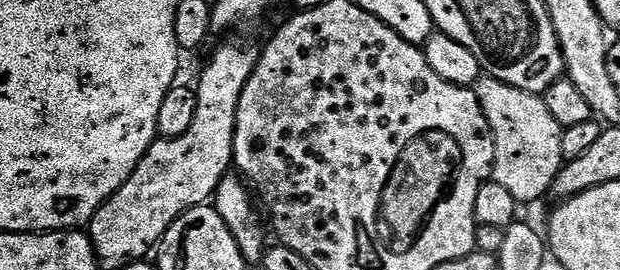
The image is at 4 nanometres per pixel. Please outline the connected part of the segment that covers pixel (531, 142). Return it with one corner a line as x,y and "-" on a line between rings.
488,75
474,85
474,90
495,139
495,161
491,167
493,179
505,186
520,205
531,204
543,195
546,197
565,161
561,154
563,129
557,118
549,114
542,95
509,86

